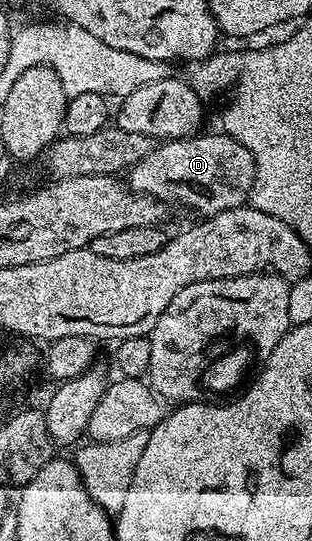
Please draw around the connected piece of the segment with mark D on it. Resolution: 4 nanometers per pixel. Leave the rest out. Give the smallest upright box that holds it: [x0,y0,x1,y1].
[127,133,256,217]

